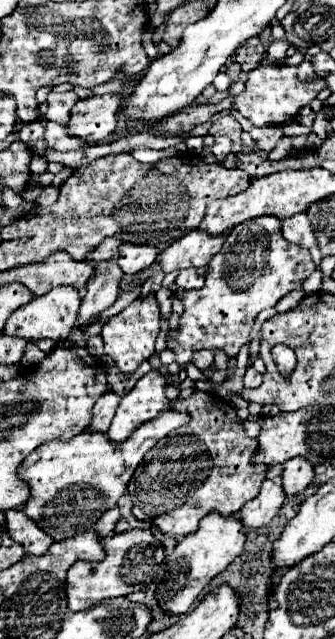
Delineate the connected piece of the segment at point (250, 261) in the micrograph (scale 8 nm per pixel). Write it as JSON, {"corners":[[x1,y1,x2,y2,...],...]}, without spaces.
{"corners":[[258,216,258,218,246,220,238,226,234,226,228,232,222,250,208,264,206,284,200,290,178,290,176,292,178,300,184,304,184,314,180,316,180,322,178,322,178,328,176,328,178,338,168,340,168,348,176,352,176,362,182,364,182,366,188,364,190,358,192,358,192,352,202,350,202,348,208,348,208,350,222,348,228,356,236,356,240,346,244,342,248,342,248,334,250,334,252,322,258,316,258,312,268,308,268,306,276,306,276,302,282,296,300,288,302,282,314,270,316,270,316,266,310,258,308,248,292,244,282,236,282,220,280,218]]}

